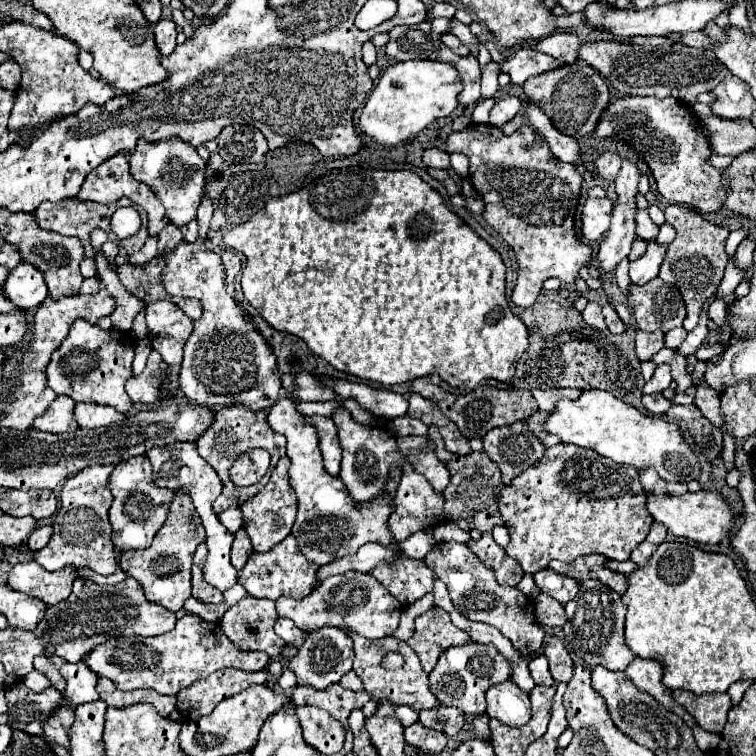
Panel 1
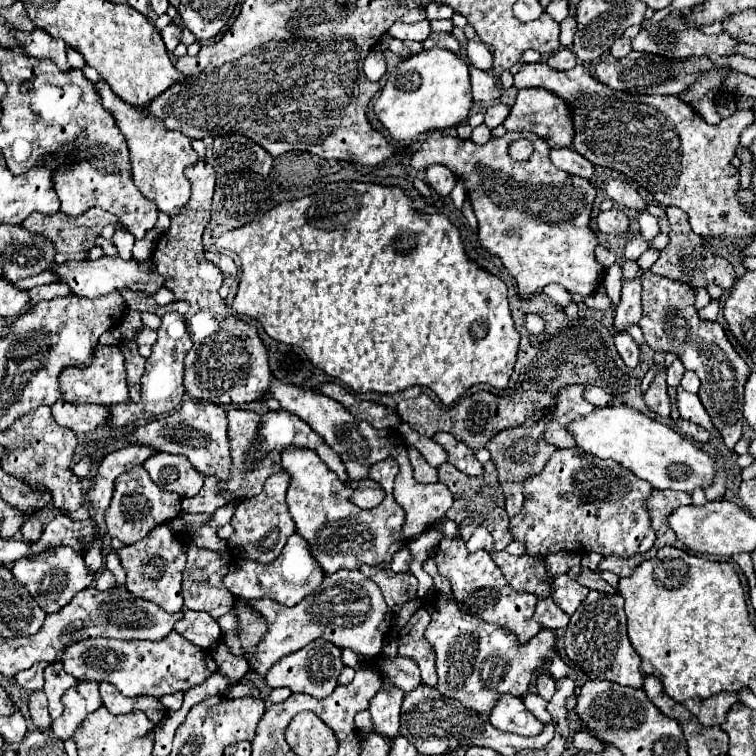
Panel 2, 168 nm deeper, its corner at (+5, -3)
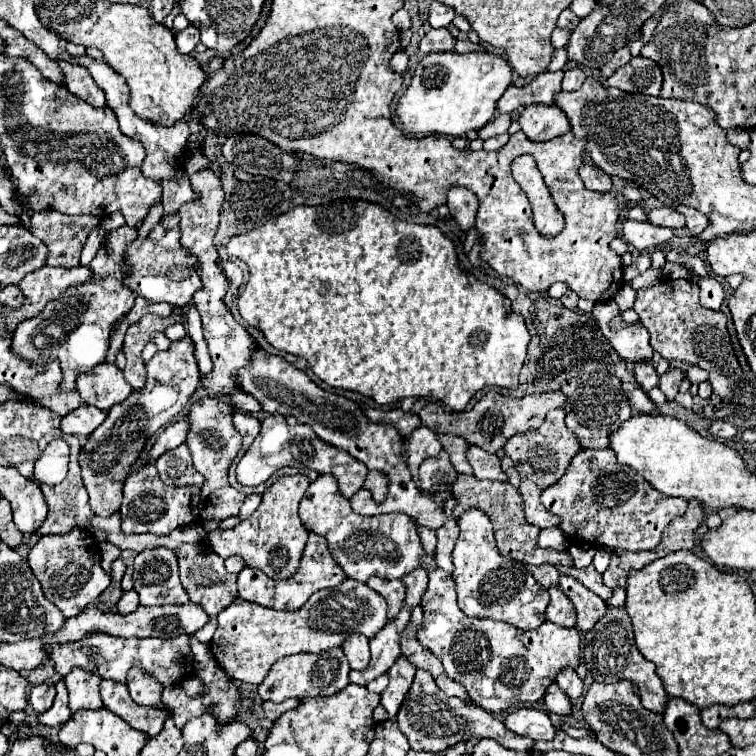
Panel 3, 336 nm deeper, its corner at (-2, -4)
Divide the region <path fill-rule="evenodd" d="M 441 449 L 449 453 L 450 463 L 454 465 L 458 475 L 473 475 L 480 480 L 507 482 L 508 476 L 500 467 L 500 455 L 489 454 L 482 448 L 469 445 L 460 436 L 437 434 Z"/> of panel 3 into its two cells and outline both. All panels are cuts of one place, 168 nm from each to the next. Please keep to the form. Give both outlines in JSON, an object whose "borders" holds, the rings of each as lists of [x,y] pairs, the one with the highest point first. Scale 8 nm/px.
{"borders":[[[[437,434],[441,449],[446,449],[449,453],[450,463],[454,465],[458,475],[473,475],[474,469],[470,466],[467,453],[469,443],[460,436],[451,436],[450,434]]],[[[469,445],[467,457],[470,466],[474,469],[473,476],[475,478],[507,482],[508,476],[500,467],[500,455],[497,453],[489,454],[482,448]]]]}

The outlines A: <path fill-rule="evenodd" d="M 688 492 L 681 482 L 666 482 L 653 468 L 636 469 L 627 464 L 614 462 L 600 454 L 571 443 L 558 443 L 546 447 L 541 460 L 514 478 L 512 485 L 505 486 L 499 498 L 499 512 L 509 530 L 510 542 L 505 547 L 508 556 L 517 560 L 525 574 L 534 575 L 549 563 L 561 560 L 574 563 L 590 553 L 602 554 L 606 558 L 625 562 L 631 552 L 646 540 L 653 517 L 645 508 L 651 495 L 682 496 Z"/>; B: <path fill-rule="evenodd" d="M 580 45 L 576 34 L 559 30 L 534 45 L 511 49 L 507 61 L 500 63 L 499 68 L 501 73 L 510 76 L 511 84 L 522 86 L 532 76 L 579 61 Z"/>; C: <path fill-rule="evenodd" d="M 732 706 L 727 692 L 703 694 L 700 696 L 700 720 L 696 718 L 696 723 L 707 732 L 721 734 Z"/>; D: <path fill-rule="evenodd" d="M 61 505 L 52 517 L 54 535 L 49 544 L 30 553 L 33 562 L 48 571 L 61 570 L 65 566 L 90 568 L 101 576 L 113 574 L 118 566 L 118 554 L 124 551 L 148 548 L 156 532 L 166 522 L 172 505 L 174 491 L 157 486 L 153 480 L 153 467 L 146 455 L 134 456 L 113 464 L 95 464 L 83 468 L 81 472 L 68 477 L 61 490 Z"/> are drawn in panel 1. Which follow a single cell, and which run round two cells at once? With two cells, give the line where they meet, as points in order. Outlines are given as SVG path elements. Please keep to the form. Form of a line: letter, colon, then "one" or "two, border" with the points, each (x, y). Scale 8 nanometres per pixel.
A: two, border (639, 469), (639, 482), (646, 497)
B: two, border (534, 45), (536, 49), (561, 59), (565, 63)
C: one
D: two, border (117, 463), (109, 474), (107, 488), (112, 496), (108, 510), (110, 538), (118, 553)

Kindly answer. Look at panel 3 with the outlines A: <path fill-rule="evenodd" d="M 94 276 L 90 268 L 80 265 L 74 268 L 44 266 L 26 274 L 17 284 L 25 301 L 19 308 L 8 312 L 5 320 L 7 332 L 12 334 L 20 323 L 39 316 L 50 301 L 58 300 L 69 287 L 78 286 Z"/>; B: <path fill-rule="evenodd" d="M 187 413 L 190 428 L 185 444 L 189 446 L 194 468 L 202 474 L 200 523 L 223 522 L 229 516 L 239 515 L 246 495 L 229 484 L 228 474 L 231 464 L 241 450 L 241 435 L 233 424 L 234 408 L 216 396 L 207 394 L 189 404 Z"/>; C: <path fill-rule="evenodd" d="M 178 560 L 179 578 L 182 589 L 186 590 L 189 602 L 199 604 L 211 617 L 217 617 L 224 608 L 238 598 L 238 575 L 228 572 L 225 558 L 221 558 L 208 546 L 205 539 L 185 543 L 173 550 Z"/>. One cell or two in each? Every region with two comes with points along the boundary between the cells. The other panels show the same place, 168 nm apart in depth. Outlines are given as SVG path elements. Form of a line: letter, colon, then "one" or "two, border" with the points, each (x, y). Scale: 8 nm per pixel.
A: one
B: one
C: one

